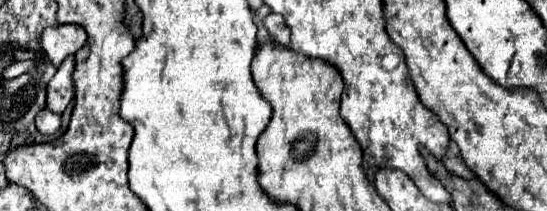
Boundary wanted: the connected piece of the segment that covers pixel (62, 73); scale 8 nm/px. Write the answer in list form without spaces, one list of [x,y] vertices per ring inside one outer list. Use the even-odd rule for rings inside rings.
[[[75,56],[65,58],[57,68],[57,74],[51,78],[47,86],[47,108],[55,114],[61,114],[73,98],[73,70],[75,70]]]

